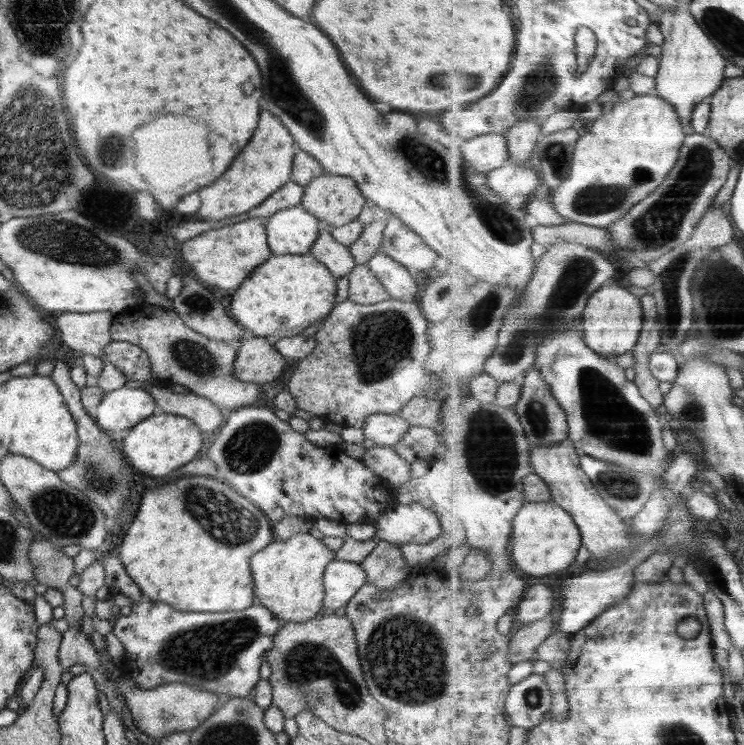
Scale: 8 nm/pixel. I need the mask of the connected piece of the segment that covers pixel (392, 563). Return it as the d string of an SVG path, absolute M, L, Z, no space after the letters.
M384 540L361 562L361 567L366 573L366 583L386 589L398 586L413 569L402 557L399 546Z

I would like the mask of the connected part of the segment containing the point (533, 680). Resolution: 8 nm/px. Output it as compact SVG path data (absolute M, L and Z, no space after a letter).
M533 673L513 686L507 702L513 726L533 729L553 708L553 689L544 674Z

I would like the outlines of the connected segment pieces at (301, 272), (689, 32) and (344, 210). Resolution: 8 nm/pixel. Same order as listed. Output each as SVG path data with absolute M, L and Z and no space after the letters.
M273 254L246 276L231 298L233 318L255 336L293 337L327 318L335 305L336 279L311 254Z
M674 7L659 18L659 26L665 36L661 59L661 69L656 77L656 92L677 107L684 118L685 130L693 130L693 116L698 104L716 94L725 83L727 58L721 48L714 44L701 23L687 8Z
M325 173L304 187L300 205L320 221L336 227L357 220L366 201L353 178Z

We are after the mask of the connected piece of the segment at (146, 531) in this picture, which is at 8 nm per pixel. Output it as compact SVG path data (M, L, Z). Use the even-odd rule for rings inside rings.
M188 476L160 490L144 492L136 518L122 540L120 560L151 601L165 602L176 610L194 610L197 613L241 611L257 603L250 558L273 539L272 523L253 502L234 492L227 483Z

